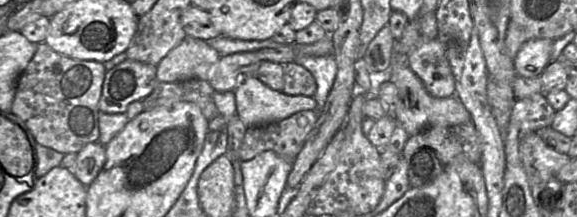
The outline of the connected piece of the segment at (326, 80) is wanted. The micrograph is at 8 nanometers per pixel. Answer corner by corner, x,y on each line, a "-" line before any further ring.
302,56
295,58
294,62
304,66
315,78
317,90
313,97
317,103
317,110
322,109
337,75
337,62
334,56

